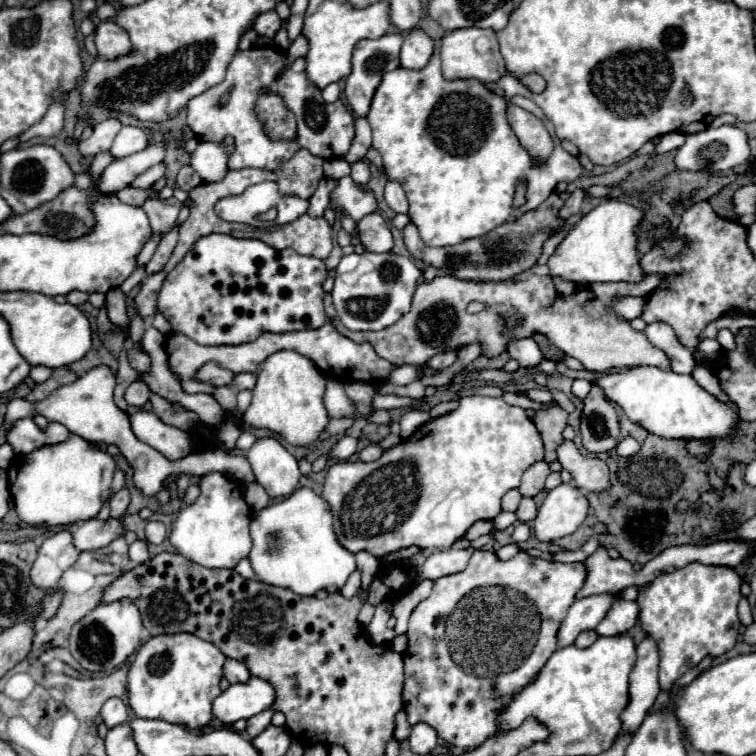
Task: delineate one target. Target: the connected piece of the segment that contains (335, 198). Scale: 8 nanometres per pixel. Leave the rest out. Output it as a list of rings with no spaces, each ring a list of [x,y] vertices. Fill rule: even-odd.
[[[350,176],[340,178],[340,182],[330,198],[332,198],[330,206],[334,210],[350,214],[354,222],[364,218],[366,214],[372,214],[378,208],[374,192],[358,186]]]

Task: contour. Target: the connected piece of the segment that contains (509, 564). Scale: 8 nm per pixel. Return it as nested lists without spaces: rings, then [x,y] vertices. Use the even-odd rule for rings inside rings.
[[[476,550],[466,566],[466,570],[458,572],[458,574],[450,574],[450,576],[442,576],[436,580],[432,594],[418,604],[418,608],[412,612],[410,616],[410,626],[408,626],[408,650],[404,652],[404,672],[406,672],[406,682],[404,682],[404,710],[408,714],[410,724],[418,724],[418,722],[428,722],[432,724],[432,728],[436,728],[438,736],[447,743],[461,747],[466,750],[474,749],[486,738],[490,738],[496,730],[498,730],[498,712],[508,706],[512,702],[512,698],[526,688],[530,682],[534,682],[534,678],[538,676],[538,672],[542,670],[542,666],[548,662],[548,658],[554,654],[554,650],[558,650],[558,630],[564,622],[564,616],[568,612],[568,608],[572,606],[572,602],[576,600],[578,590],[584,586],[586,580],[586,566],[584,562],[572,562],[572,564],[562,564],[562,562],[552,562],[552,560],[544,560],[544,558],[532,558],[526,552],[518,552],[514,558],[500,562],[496,560],[494,552],[488,550]],[[446,622],[450,622],[450,650],[448,650],[448,640],[446,640]]]

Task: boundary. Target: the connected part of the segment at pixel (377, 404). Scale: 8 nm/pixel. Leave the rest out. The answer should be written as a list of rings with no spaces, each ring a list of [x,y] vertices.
[[[374,394],[370,408],[372,410],[390,410],[390,408],[406,408],[410,406],[414,400],[412,398],[398,398],[398,396],[384,396],[384,394]]]

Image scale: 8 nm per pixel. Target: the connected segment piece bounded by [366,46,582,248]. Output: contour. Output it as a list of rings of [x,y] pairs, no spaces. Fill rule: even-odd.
[[[438,46],[434,48],[434,54],[432,54],[430,62],[428,62],[422,70],[418,70],[418,72],[386,72],[386,74],[382,76],[382,82],[380,82],[380,86],[376,88],[376,94],[374,94],[374,98],[372,98],[370,112],[368,112],[368,116],[366,116],[368,122],[370,122],[370,128],[372,128],[372,146],[382,154],[384,170],[386,170],[388,178],[390,178],[390,180],[400,180],[400,184],[404,186],[406,196],[408,196],[408,202],[410,202],[408,218],[410,218],[410,222],[418,228],[420,238],[424,240],[426,246],[430,246],[430,248],[442,248],[442,246],[450,246],[450,244],[460,244],[460,242],[464,242],[464,240],[468,240],[468,238],[484,236],[486,232],[490,232],[490,230],[494,230],[496,226],[500,226],[502,222],[516,220],[516,218],[522,216],[524,212],[536,210],[536,208],[554,192],[554,188],[556,188],[558,182],[562,182],[562,180],[564,180],[564,182],[572,182],[572,180],[576,180],[576,178],[582,174],[582,166],[580,166],[578,158],[572,156],[572,154],[568,154],[568,152],[560,146],[560,140],[558,140],[558,136],[554,134],[554,126],[552,126],[552,122],[544,116],[544,112],[542,112],[532,100],[522,98],[522,96],[516,96],[516,104],[518,104],[520,108],[532,112],[534,116],[538,116],[538,118],[544,122],[544,126],[548,128],[548,132],[552,134],[552,140],[554,140],[556,146],[554,146],[554,152],[550,154],[546,166],[532,166],[532,158],[530,158],[528,152],[520,146],[516,134],[512,132],[512,128],[510,128],[508,122],[506,122],[506,100],[504,100],[502,96],[498,96],[498,94],[490,92],[488,88],[484,88],[484,84],[478,82],[478,80],[446,80],[446,78],[442,76],[442,70],[440,70],[440,50],[438,50]],[[520,182],[526,182],[526,202],[524,202],[520,208],[514,208],[514,188],[516,188]]]

